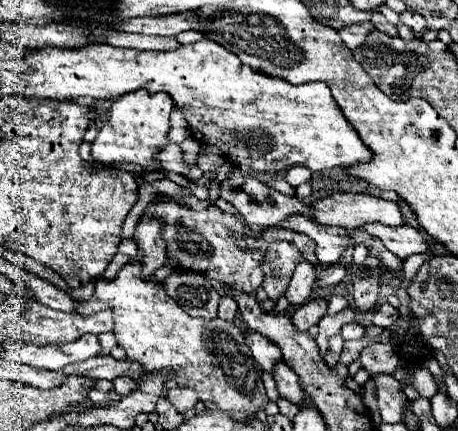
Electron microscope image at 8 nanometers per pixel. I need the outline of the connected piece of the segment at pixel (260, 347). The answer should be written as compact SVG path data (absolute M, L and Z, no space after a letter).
M247 333L245 335L245 343L249 345L251 353L253 353L253 359L265 369L265 371L273 371L275 363L281 361L281 353L279 353L279 347L273 345L273 341L269 341L267 337L263 337L261 333Z

